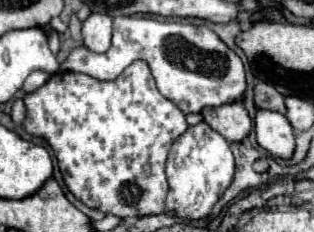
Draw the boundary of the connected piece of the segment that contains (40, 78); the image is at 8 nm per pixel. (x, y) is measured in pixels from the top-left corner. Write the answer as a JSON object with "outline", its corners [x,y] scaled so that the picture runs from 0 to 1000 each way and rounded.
{"outline":[[[115,302],[102,310],[89,328],[89,336],[83,336],[70,384],[76,388],[80,401],[105,397],[127,379],[131,371],[137,371],[150,353],[156,332],[159,328],[153,315],[131,302]]]}

